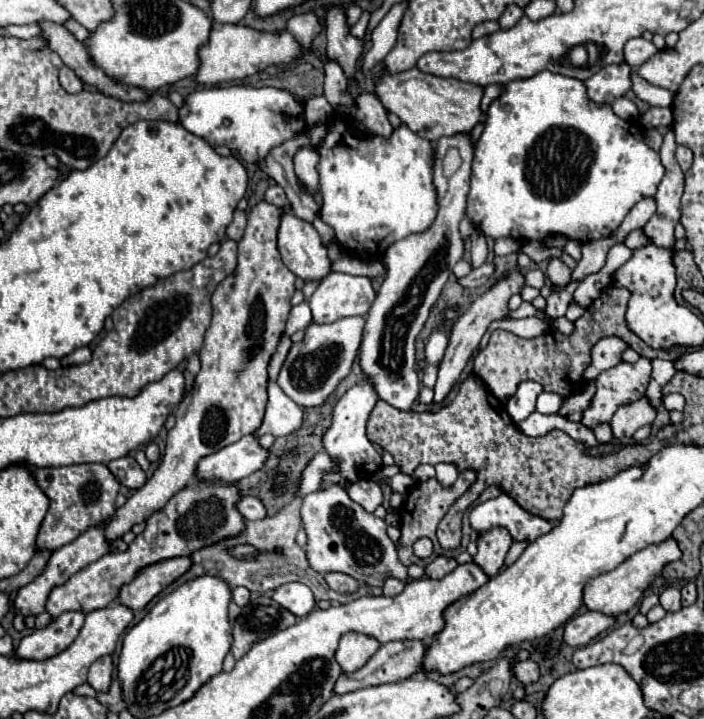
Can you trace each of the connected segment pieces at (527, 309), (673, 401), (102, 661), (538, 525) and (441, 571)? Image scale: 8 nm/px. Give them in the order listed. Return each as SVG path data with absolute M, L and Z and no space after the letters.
M521 303L521 307L519 307L517 311L509 311L509 317L511 317L511 319L523 319L523 317L531 317L531 315L541 317L541 319L543 319L543 321L547 321L547 323L553 323L551 319L547 319L547 317L545 317L545 313L543 313L543 311L537 311L531 303Z
M671 393L671 395L667 395L667 397L663 399L663 405L665 405L667 411L673 411L673 409L681 411L683 405L685 405L685 399L683 399L683 395L679 395L679 393Z
M105 655L91 665L87 681L95 691L107 691L111 683L111 675L113 675L113 661L109 655Z
M499 495L477 505L469 515L471 527L479 533L491 527L505 527L515 541L535 541L551 531L551 523L519 507L509 495Z
M437 557L437 559L433 559L427 567L425 567L425 575L429 577L429 579L441 579L441 577L445 577L447 573L451 573L453 569L457 567L457 561L453 559L453 557Z

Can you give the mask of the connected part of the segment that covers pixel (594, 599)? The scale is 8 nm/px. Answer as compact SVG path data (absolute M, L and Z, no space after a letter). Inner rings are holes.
M673 537L655 543L655 545L647 545L645 549L637 551L635 555L631 555L629 559L625 559L621 565L617 565L613 571L603 573L599 577L595 577L591 583L587 583L585 587L585 595L583 595L583 603L587 605L587 609L591 611L601 611L601 613L609 613L609 615L621 615L625 611L629 611L639 597L643 595L643 591L663 573L663 567L667 563L679 561L683 557L677 541Z

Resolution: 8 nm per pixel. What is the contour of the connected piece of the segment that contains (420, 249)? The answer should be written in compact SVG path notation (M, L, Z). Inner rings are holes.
M469 135L441 137L435 143L433 185L439 205L437 217L429 229L421 233L411 233L409 237L395 241L383 255L387 275L367 315L365 335L359 351L359 365L365 379L377 391L379 399L391 403L397 409L411 409L413 401L419 397L419 377L415 369L415 337L425 325L431 307L437 303L455 263L465 253L465 241L459 233L459 221L465 215L471 161L473 147ZM449 147L459 149L463 165L451 179L445 179L441 171L441 159Z

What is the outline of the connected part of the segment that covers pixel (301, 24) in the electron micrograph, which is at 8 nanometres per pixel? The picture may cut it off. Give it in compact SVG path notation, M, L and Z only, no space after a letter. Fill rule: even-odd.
M305 13L305 15L293 15L289 21L287 21L287 31L295 35L295 39L305 47L309 49L313 37L321 31L321 25L317 21L317 17L313 13Z

